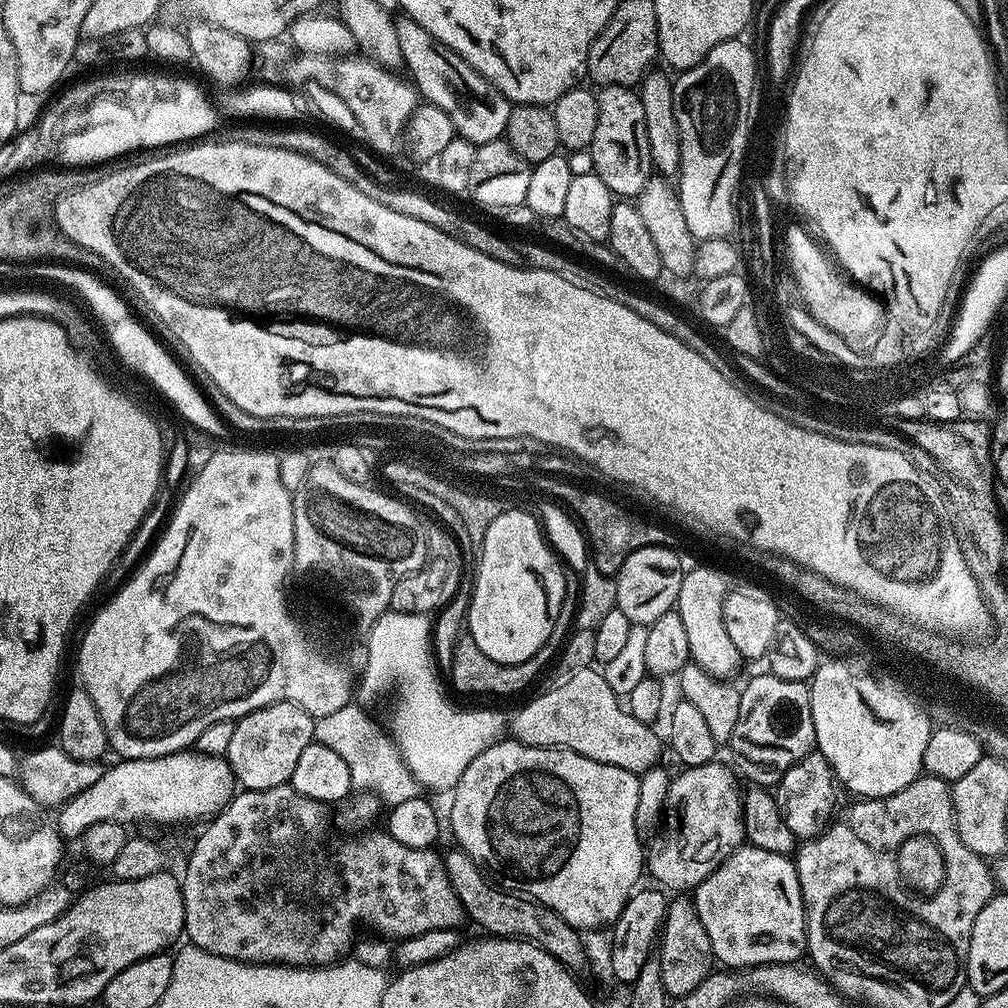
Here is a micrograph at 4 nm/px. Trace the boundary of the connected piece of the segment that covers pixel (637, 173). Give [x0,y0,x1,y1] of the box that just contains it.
[590,86,654,197]

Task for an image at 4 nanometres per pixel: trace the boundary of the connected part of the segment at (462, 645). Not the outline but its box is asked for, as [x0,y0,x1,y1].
[446,606,573,696]

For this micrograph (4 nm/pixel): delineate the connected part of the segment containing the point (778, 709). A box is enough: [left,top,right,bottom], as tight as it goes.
[730,674,816,770]

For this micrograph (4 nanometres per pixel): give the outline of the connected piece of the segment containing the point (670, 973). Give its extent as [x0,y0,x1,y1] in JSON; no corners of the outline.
[658,894,713,998]

